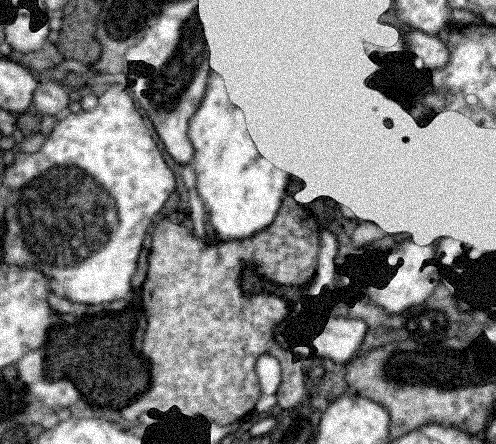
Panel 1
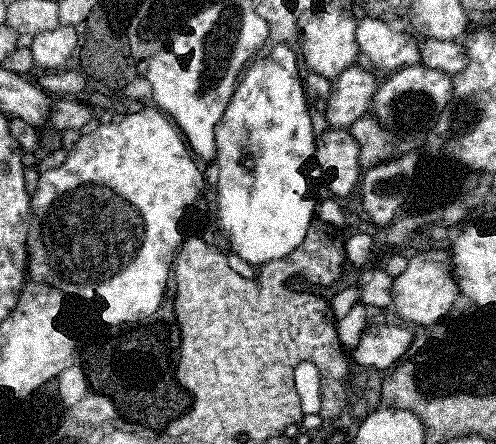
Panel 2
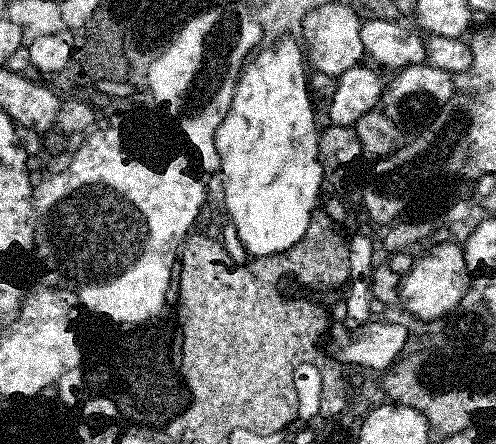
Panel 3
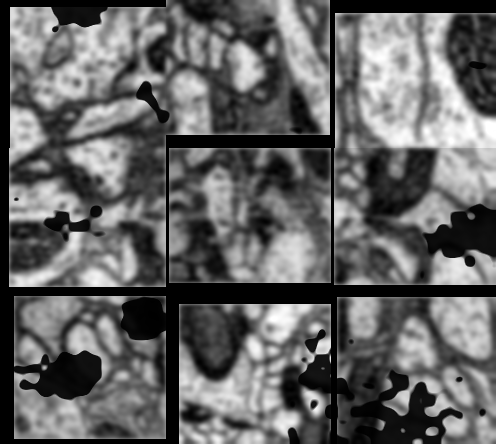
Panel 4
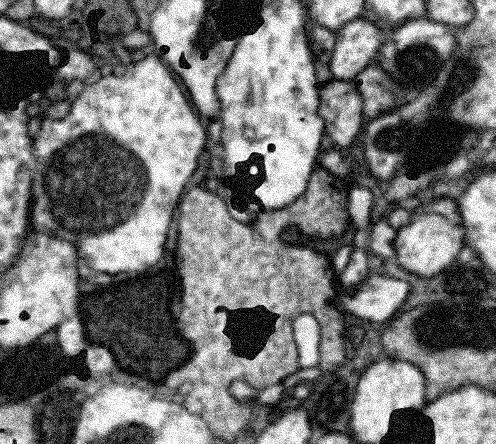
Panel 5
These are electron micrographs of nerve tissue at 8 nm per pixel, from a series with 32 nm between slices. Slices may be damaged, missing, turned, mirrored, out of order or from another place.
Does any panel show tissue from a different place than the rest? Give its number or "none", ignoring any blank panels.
4

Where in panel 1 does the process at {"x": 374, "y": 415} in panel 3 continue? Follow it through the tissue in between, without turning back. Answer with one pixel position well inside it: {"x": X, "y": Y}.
{"x": 354, "y": 429}

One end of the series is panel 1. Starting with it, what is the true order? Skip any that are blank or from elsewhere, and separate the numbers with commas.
1, 3, 5, 2

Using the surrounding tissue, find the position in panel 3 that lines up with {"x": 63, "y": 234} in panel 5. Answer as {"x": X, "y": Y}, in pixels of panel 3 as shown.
{"x": 63, "y": 285}

